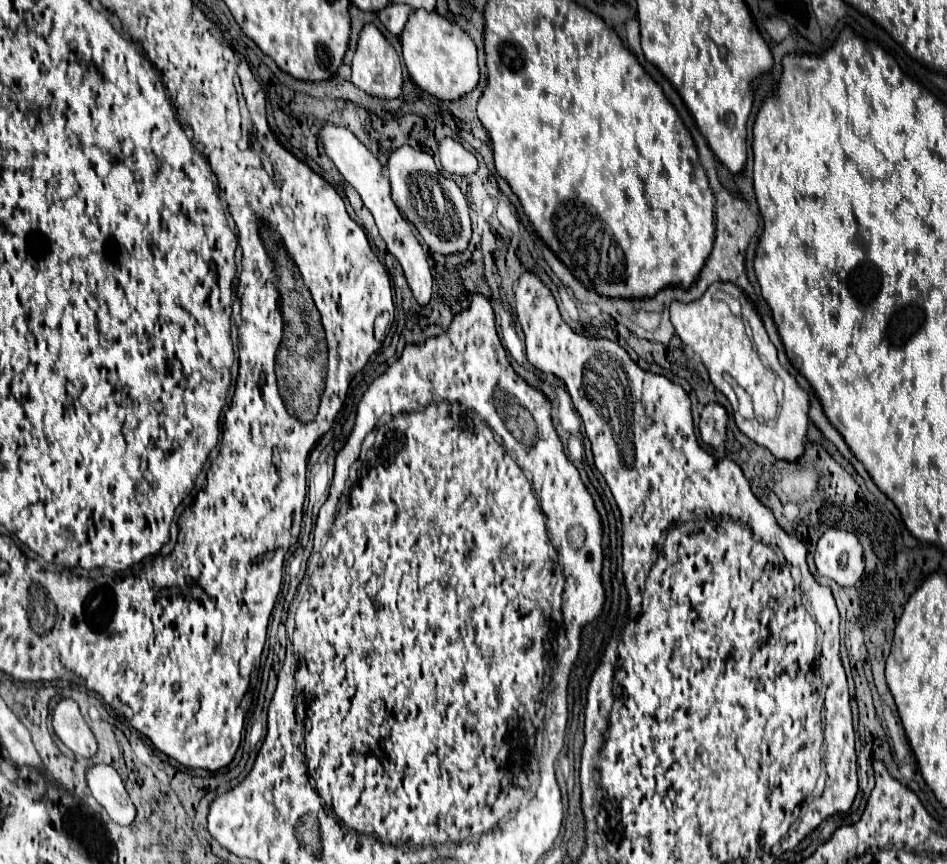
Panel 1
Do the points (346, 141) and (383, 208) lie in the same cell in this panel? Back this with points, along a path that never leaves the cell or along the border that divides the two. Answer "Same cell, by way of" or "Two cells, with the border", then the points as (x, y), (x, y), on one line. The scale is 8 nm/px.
Same cell, by way of (346, 142)

